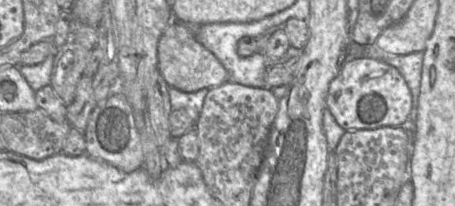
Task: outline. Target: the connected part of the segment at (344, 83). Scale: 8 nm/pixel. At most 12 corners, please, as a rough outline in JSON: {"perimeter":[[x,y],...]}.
{"perimeter":[[347,60],[326,108],[345,131],[401,126],[410,89],[397,68]]}

